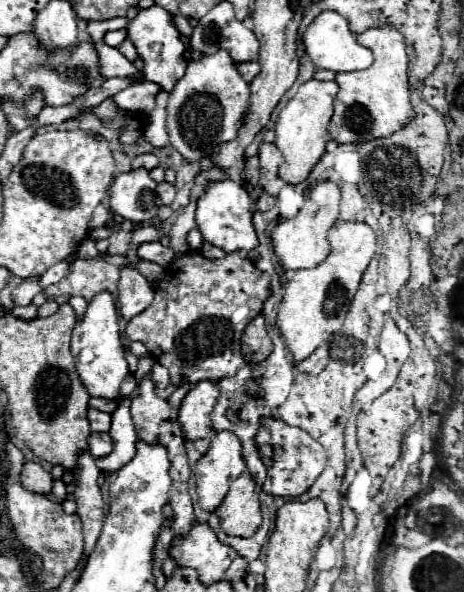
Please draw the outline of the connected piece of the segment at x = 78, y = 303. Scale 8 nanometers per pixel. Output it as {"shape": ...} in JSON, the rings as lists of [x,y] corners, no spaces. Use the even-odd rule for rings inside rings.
{"shape":[[[71,296],[71,298],[69,298],[69,306],[73,308],[75,318],[77,318],[77,322],[79,322],[79,320],[83,318],[85,310],[87,310],[87,302],[85,302],[81,296]]]}

